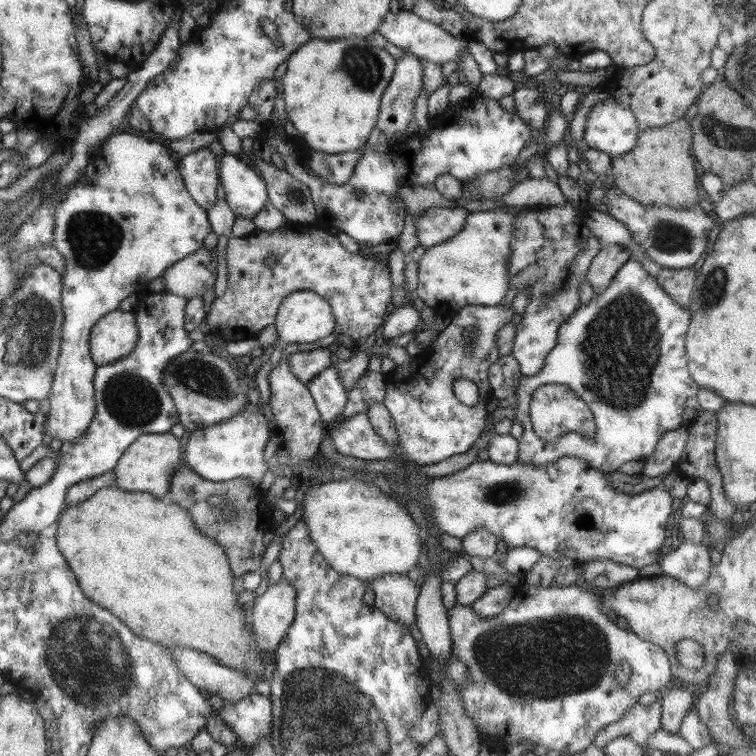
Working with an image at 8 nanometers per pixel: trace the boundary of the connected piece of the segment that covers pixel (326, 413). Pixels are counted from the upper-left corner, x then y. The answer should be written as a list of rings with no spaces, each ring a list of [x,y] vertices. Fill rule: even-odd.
[[[334,366],[323,369],[306,387],[319,411],[323,426],[336,424],[336,418],[340,416],[347,402],[347,392],[344,391]]]

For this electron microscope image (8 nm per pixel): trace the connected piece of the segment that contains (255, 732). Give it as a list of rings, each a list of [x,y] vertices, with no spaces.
[[[251,692],[230,705],[223,705],[217,716],[247,749],[261,737],[270,738],[271,707],[269,697]]]

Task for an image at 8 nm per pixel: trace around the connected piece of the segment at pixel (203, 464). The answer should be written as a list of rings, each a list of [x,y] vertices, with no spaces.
[[[249,402],[224,421],[190,431],[183,439],[184,464],[209,482],[248,478],[251,484],[258,488],[263,475],[267,472],[263,449],[274,430],[271,421],[269,413],[261,413],[257,404]]]

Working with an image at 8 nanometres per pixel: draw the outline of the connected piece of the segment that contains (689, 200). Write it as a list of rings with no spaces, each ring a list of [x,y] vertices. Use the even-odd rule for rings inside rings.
[[[678,119],[677,121],[671,122],[665,126],[659,128],[642,128],[641,131],[638,133],[638,137],[636,138],[635,146],[625,154],[621,156],[613,156],[610,160],[610,172],[613,176],[613,185],[615,188],[618,188],[621,193],[627,195],[631,200],[642,204],[643,206],[670,206],[675,210],[679,210],[680,208],[689,208],[693,204],[697,204],[697,186],[695,186],[695,181],[699,178],[697,174],[695,174],[695,169],[693,169],[693,162],[691,161],[691,137],[692,137],[692,130],[688,120]]]

